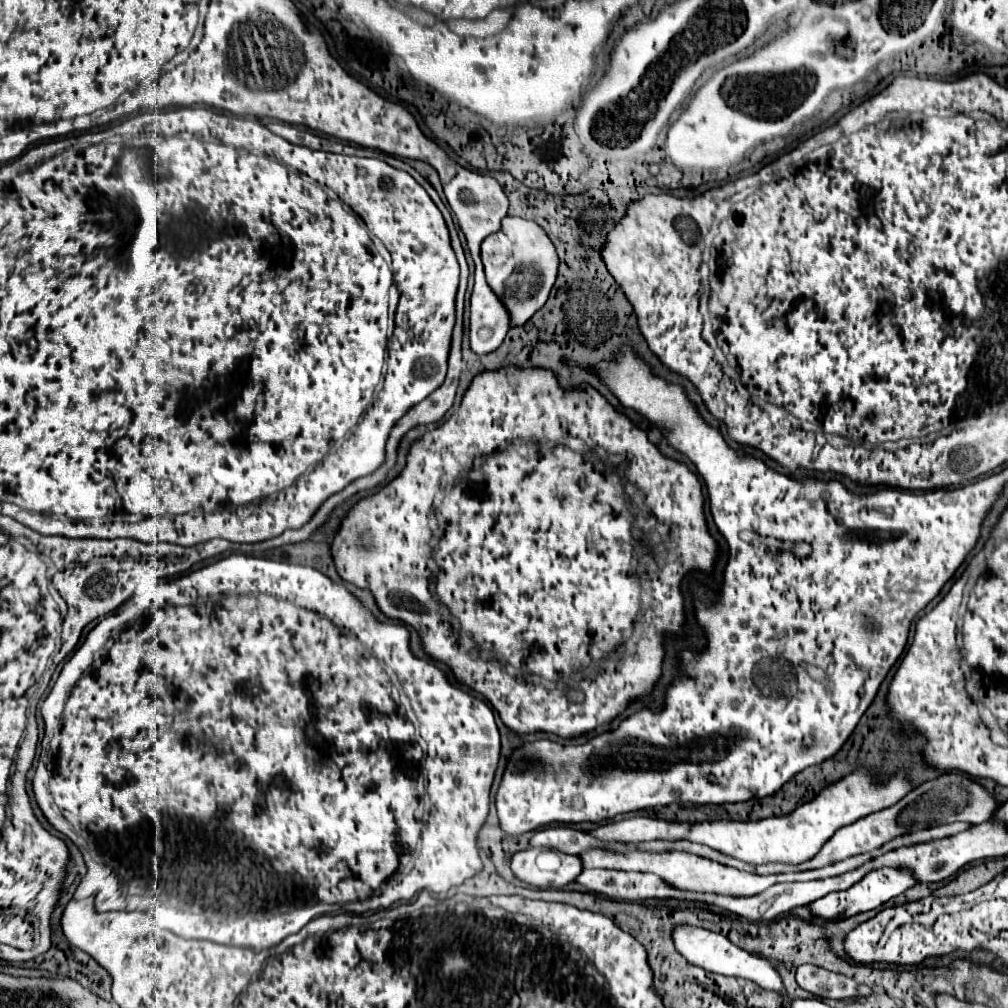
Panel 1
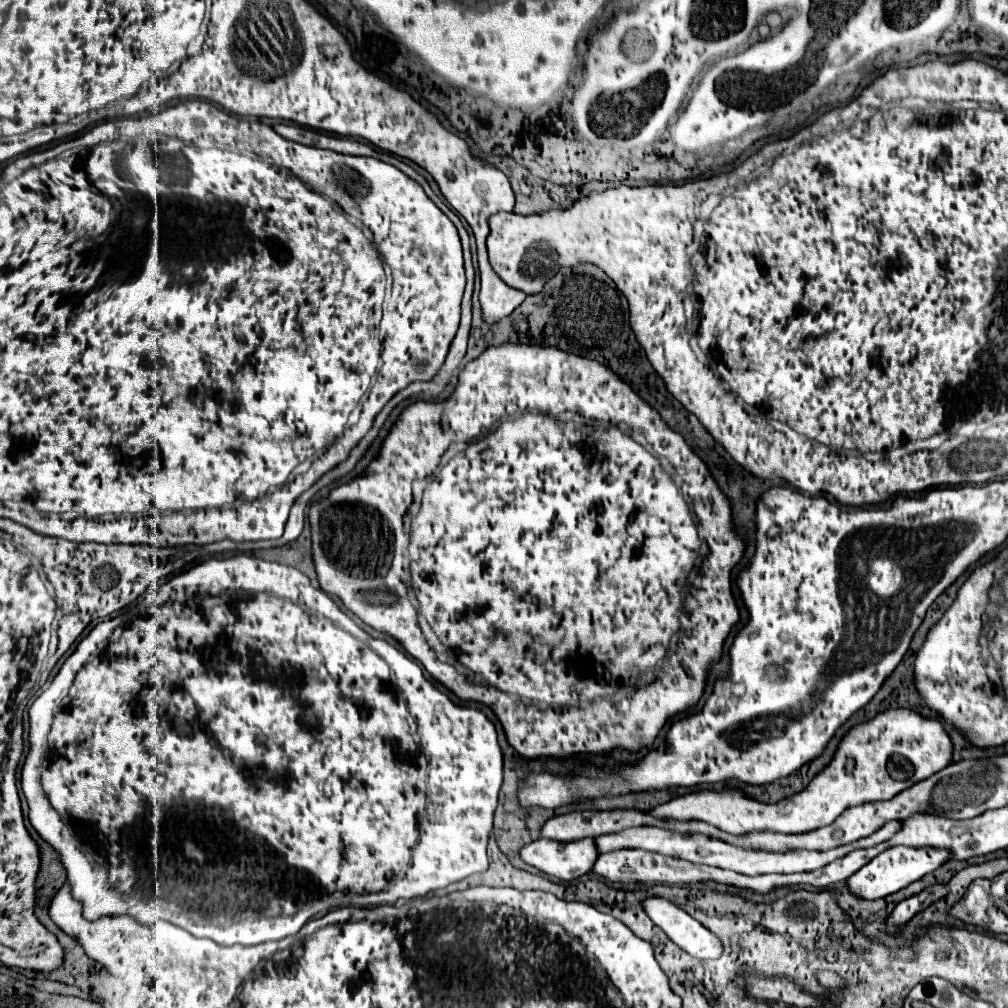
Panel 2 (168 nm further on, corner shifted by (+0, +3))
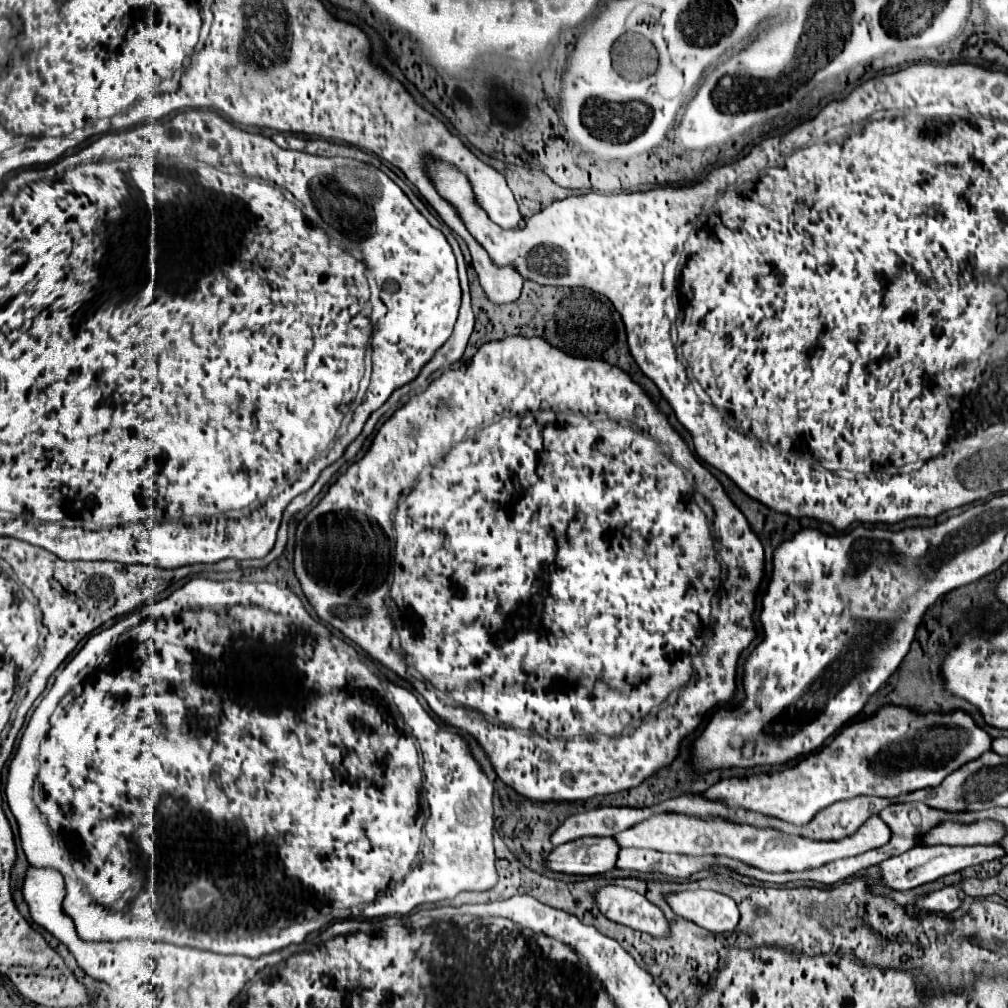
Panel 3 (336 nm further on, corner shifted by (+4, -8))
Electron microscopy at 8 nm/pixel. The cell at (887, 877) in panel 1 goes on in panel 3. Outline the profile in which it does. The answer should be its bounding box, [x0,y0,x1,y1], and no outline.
[881,845,1005,891]

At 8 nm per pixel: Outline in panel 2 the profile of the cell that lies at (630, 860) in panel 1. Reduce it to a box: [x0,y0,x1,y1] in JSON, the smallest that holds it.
[595,824,899,876]

